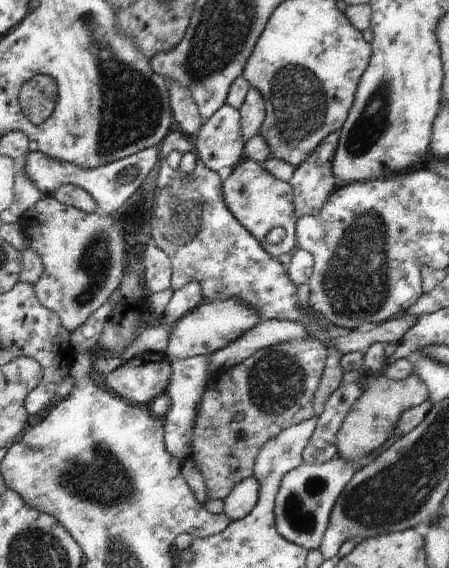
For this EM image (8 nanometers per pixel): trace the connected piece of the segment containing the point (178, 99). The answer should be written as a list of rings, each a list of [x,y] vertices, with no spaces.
[[[167,82],[169,83],[169,104],[172,111],[172,120],[177,122],[185,136],[193,139],[204,124],[198,107],[193,102],[191,94],[187,90],[183,90],[183,86],[179,88],[177,82]]]

